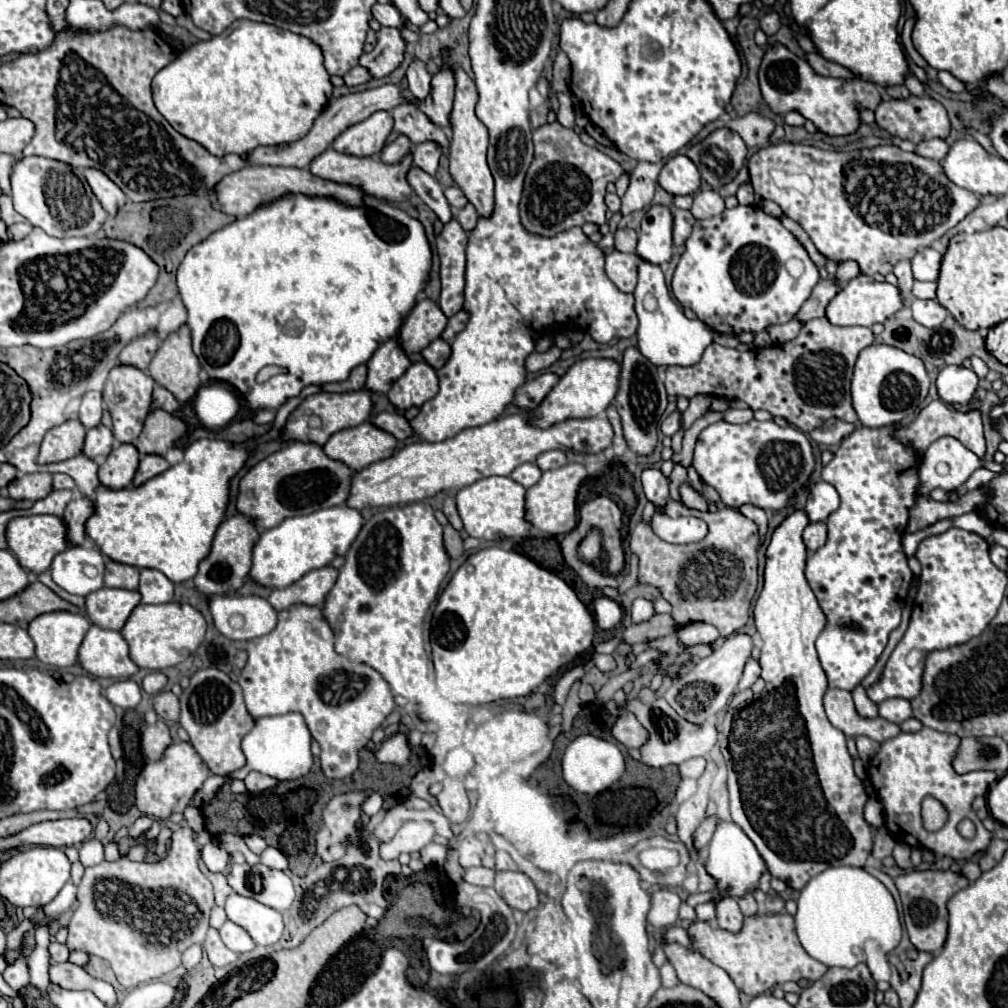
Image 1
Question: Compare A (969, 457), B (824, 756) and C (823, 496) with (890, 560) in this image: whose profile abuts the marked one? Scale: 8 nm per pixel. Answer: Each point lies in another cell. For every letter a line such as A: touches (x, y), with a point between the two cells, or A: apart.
A: touches (919, 476)
B: touches (825, 617)
C: touches (838, 496)

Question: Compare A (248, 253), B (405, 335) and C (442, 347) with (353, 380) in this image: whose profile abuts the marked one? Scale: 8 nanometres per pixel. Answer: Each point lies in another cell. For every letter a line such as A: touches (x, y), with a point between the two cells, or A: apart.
A: touches (344, 379)
B: apart
C: apart

